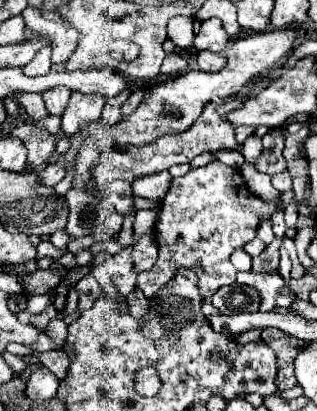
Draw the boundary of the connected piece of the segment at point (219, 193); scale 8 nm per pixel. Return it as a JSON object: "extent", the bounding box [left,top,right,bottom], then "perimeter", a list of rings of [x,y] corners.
{"extent":[138,160,284,298],"perimeter":[[[214,160],[206,166],[190,168],[186,176],[172,180],[156,222],[156,242],[160,250],[158,260],[150,270],[138,274],[138,288],[146,298],[152,298],[182,266],[198,274],[198,288],[204,298],[214,296],[220,286],[236,282],[236,268],[230,262],[230,254],[256,236],[262,216],[268,218],[284,208],[282,194],[272,202],[264,202],[260,194],[250,194],[242,174],[236,172],[240,170]]]}

